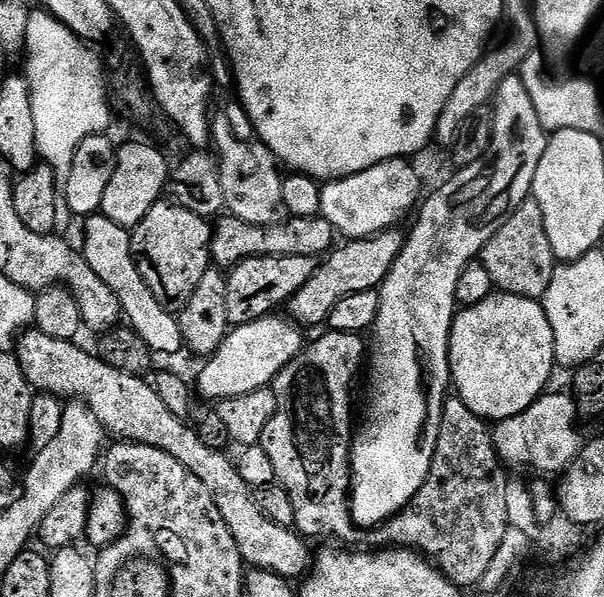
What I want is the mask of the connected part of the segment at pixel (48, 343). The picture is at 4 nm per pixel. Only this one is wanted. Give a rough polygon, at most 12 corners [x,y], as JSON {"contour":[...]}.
{"contour":[[37,329],[35,392],[85,403],[107,436],[176,457],[212,493],[243,564],[291,581],[312,551],[262,512],[237,462],[143,376]]}

